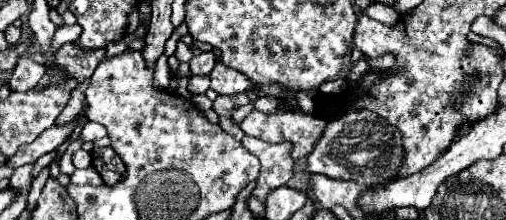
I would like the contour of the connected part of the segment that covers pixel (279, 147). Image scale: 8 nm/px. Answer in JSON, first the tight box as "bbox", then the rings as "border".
{"bbox":[241,137,295,203],"border":[[[243,137],[241,143],[247,151],[257,155],[259,161],[261,161],[257,185],[255,185],[251,195],[265,203],[267,195],[273,189],[285,185],[293,177],[295,161],[291,157],[291,143],[287,143],[287,141],[267,143],[267,141],[253,139],[253,137]]]}

